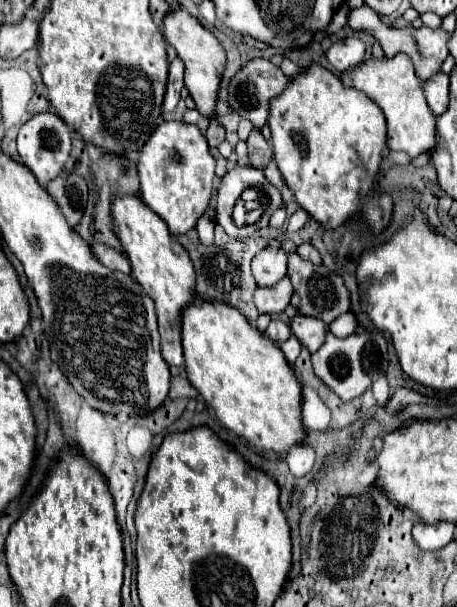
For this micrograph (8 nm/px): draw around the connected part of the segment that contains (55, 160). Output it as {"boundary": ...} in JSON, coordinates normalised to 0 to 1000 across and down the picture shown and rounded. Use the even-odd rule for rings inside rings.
{"boundary":[[[116,183],[81,186],[42,213],[37,249],[42,249],[46,269],[81,292],[81,298],[90,305],[103,305],[116,292],[125,292],[138,282],[138,275],[151,262],[151,249],[155,249],[151,213],[125,186],[116,186]]]}

